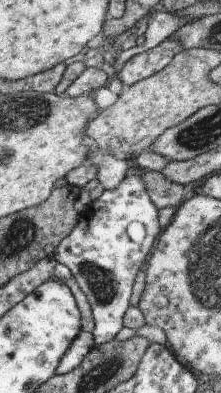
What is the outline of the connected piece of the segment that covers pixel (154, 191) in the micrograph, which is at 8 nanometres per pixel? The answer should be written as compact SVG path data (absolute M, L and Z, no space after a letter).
M144 171L141 175L149 199L156 208L176 208L184 198L184 188L181 184L163 177L161 171Z

